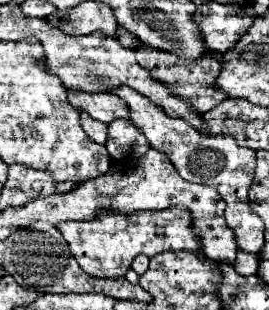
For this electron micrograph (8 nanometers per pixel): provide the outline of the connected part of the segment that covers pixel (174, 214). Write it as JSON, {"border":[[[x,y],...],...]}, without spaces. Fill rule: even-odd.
{"border":[[[176,205],[170,207],[166,211],[134,211],[134,213],[100,213],[94,221],[90,223],[80,223],[80,221],[66,221],[58,225],[60,233],[64,235],[64,239],[70,245],[72,255],[76,257],[78,265],[92,277],[124,277],[132,267],[132,261],[136,255],[144,253],[148,257],[154,257],[158,253],[164,251],[198,251],[200,243],[196,239],[196,235],[192,233],[192,219],[186,207]]]}

